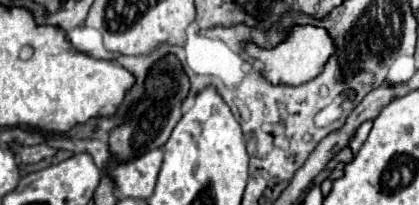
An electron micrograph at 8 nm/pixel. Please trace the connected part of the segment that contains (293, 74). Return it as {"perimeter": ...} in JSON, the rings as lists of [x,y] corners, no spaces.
{"perimeter":[[[292,25],[288,39],[284,39],[272,49],[264,49],[254,41],[244,43],[244,55],[252,61],[258,61],[260,73],[264,79],[268,79],[272,85],[302,85],[320,75],[324,69],[324,63],[332,57],[332,51],[336,51],[336,43],[332,43],[332,35],[324,31],[324,27],[318,25]]]}

